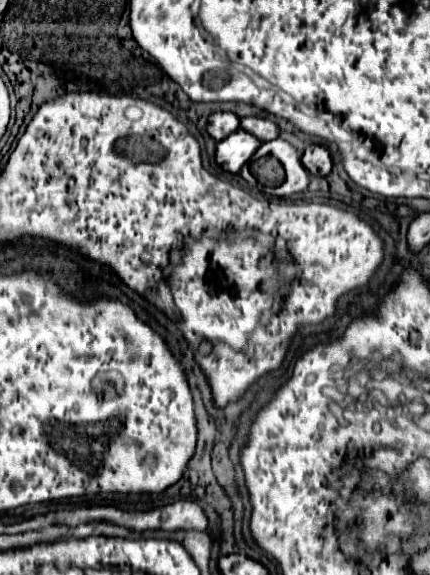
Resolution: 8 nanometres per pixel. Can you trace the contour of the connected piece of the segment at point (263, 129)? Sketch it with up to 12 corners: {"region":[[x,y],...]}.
{"region":[[244,117],[240,129],[252,133],[260,141],[278,137],[278,125]]}

